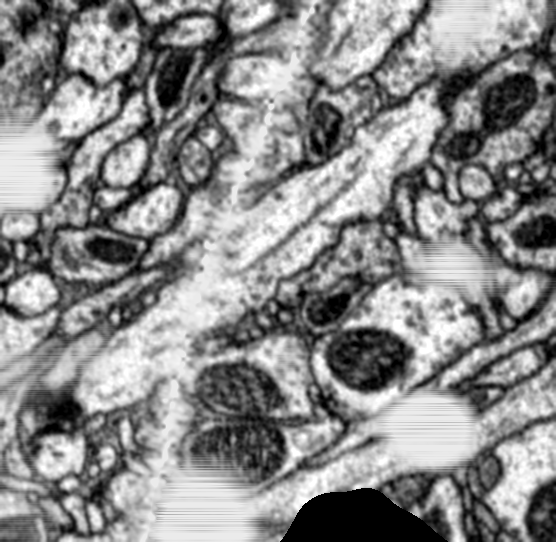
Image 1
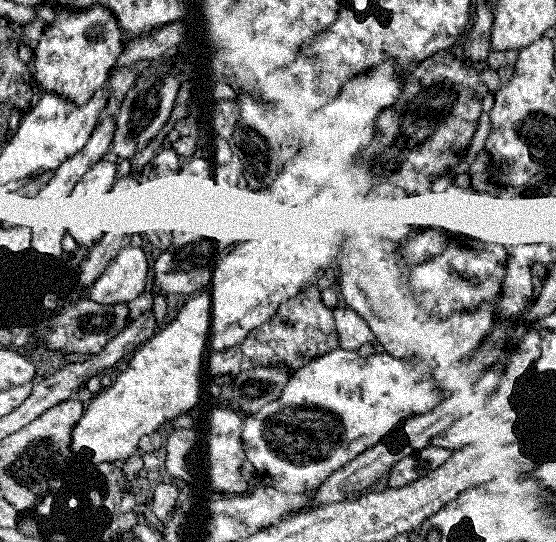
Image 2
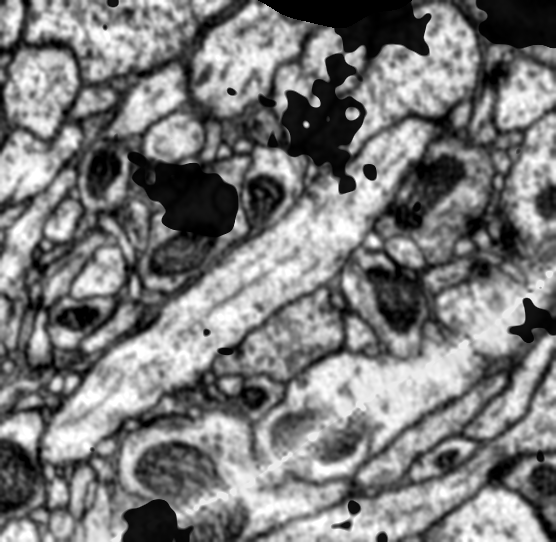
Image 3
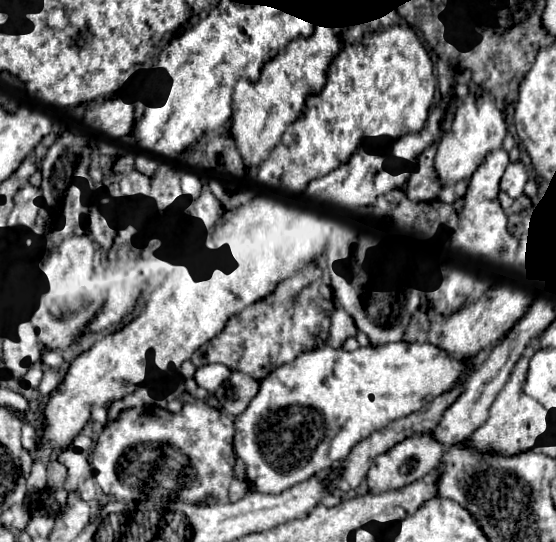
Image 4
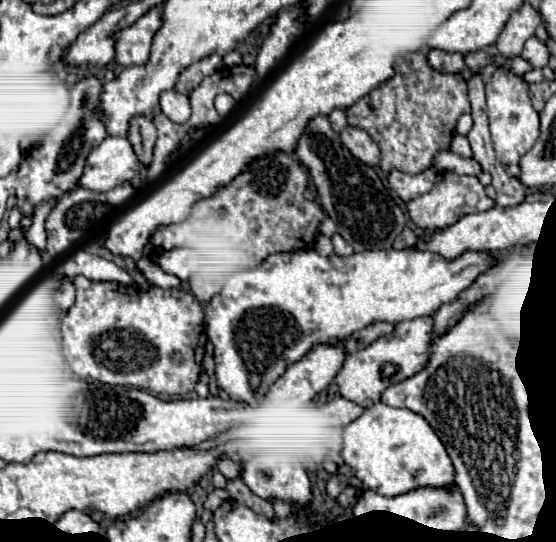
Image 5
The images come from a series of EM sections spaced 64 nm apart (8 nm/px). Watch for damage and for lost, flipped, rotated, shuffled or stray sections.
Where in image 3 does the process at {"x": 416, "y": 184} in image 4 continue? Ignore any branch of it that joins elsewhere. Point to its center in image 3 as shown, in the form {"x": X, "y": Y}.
{"x": 482, "y": 131}

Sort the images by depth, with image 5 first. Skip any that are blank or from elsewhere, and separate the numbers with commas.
5, 4, 3, 2, 1

